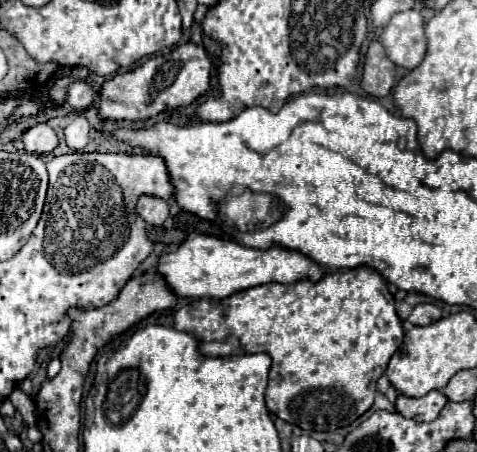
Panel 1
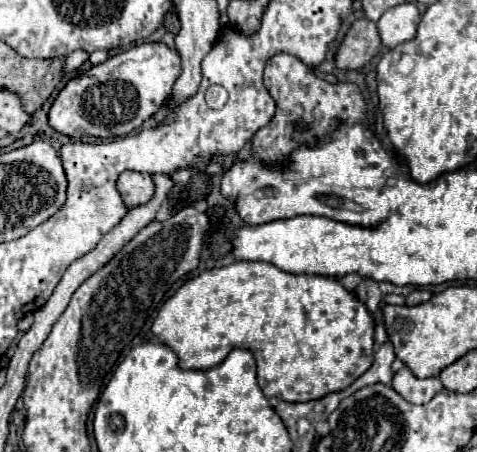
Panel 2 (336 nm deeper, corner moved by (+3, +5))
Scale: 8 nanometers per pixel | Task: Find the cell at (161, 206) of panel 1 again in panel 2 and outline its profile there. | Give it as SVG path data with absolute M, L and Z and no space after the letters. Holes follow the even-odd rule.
M127 171L127 173L119 175L117 189L119 189L125 205L131 209L131 207L139 207L139 205L149 203L149 199L155 193L155 183L149 173Z

